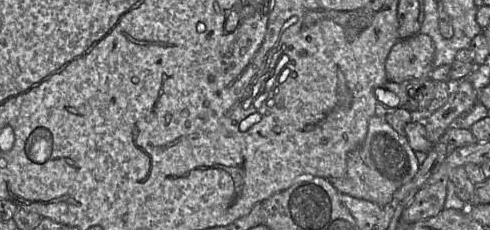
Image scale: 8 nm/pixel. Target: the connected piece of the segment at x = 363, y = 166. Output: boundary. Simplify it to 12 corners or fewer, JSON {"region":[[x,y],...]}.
{"region":[[382,115],[348,157],[339,193],[384,207],[420,157]]}

